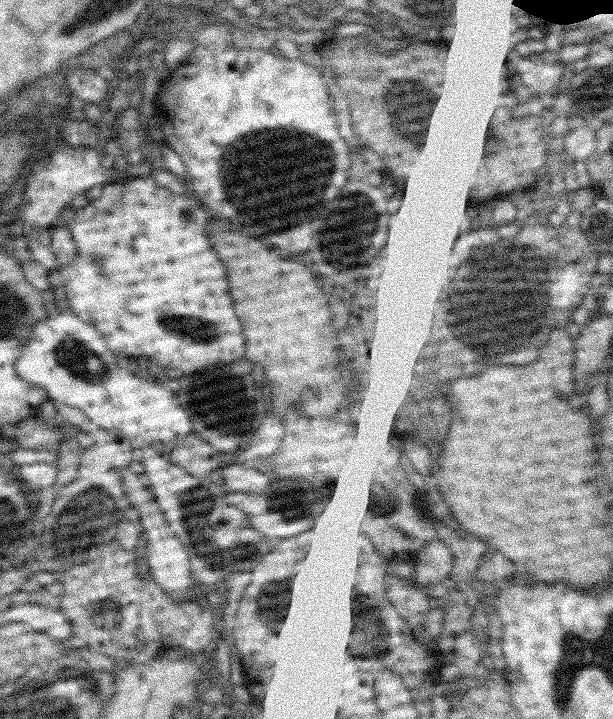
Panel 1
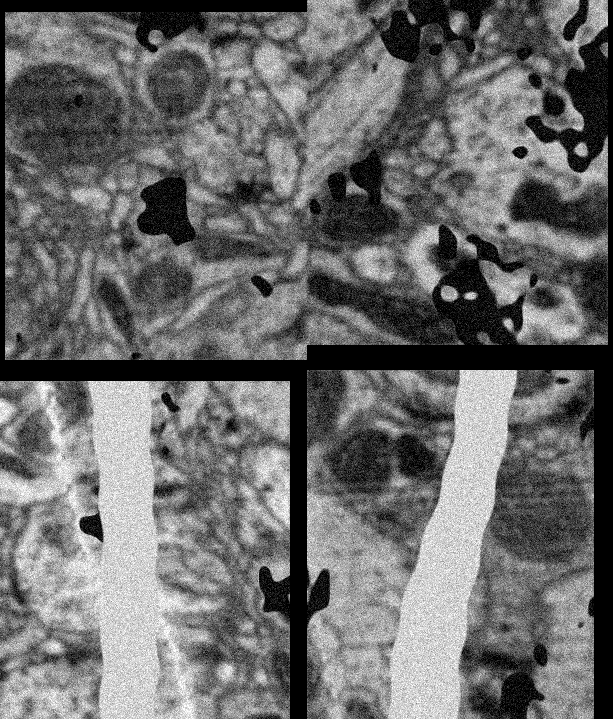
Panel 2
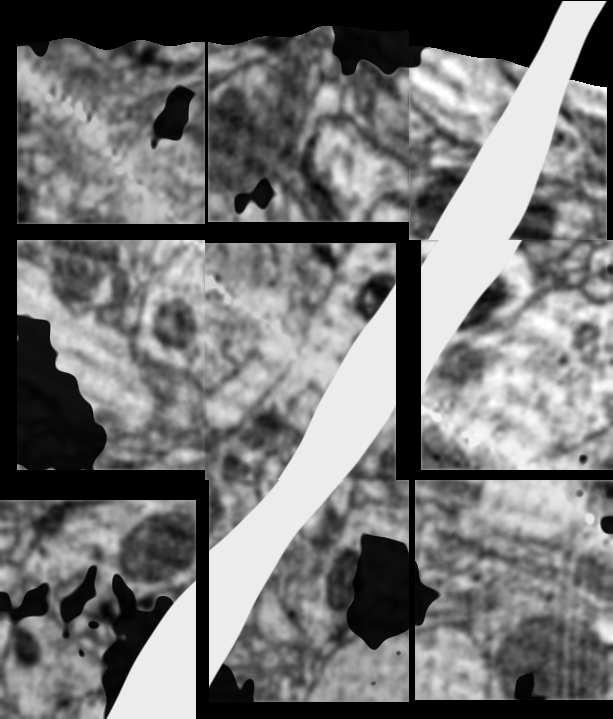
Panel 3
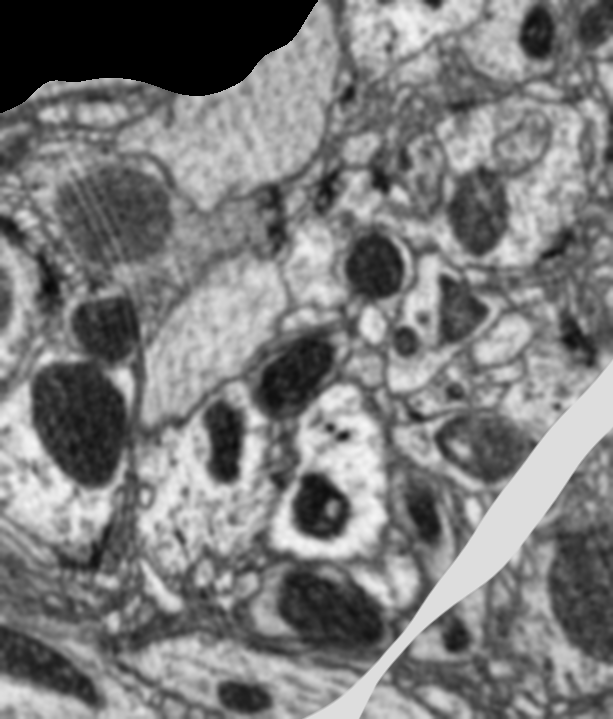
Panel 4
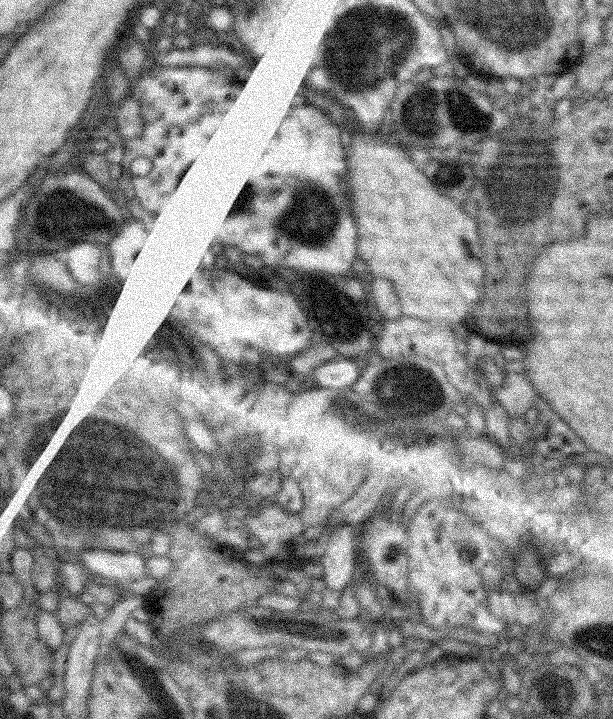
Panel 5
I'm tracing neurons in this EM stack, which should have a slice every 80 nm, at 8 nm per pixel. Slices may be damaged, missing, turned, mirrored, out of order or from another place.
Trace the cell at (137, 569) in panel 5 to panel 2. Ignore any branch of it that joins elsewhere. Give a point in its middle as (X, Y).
(98, 199)

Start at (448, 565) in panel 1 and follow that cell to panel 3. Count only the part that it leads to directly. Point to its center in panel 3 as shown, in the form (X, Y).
(271, 623)

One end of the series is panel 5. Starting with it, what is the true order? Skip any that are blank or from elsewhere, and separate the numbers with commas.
5, 2, 4, 1, 3

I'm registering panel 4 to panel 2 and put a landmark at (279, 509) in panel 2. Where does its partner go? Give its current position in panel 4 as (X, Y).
(417, 33)

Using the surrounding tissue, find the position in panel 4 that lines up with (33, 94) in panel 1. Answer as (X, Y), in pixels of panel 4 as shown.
(131, 679)

